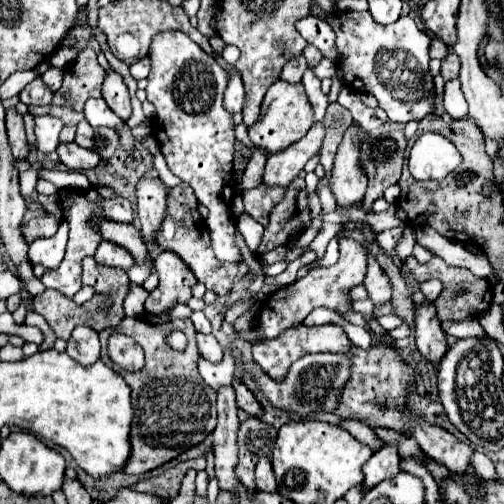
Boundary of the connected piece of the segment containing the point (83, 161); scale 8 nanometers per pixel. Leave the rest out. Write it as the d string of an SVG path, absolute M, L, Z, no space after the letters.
M75 142L59 144L57 154L59 154L59 160L71 170L91 170L101 162L101 156L97 152L79 148Z

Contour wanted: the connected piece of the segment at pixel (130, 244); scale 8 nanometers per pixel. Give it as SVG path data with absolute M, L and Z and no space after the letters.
M103 220L99 230L101 230L105 240L127 248L133 254L137 264L145 260L147 246L143 244L143 238L141 238L139 230L133 224L119 224L119 222L111 222L111 220Z

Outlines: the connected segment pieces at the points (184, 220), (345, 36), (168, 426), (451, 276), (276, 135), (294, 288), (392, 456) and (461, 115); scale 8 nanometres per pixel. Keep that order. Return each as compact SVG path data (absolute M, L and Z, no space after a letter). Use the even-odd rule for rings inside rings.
M185 182L171 188L171 192L167 196L167 212L165 212L165 220L161 224L161 230L157 234L157 244L161 250L175 252L191 268L195 278L207 286L207 290L213 290L219 296L233 292L233 280L237 276L237 264L221 262L211 252L209 230L197 212L197 198L195 198L191 186Z
M315 2L311 14L325 18L337 34L339 66L345 72L345 86L371 92L393 122L407 124L409 120L421 120L433 110L435 94L427 52L431 38L417 28L413 18L401 16L393 24L379 24L369 12L333 12L331 16L323 16ZM409 96L415 96L415 102L409 102Z
M125 318L115 332L131 336L145 350L145 366L139 372L125 372L115 366L107 354L109 330L101 330L101 362L119 372L127 386L131 388L133 420L131 420L131 456L123 468L125 474L145 474L169 460L173 460L183 450L199 444L209 432L213 432L217 422L215 390L211 390L199 376L197 362L197 342L195 328L191 320L171 320L167 324L147 324L139 318ZM173 330L181 330L187 336L185 350L173 350L167 344L167 336Z
M413 256L407 258L405 268L411 272L413 278L417 280L431 280L437 278L443 282L443 290L439 294L439 298L433 302L437 308L437 318L441 322L445 320L465 320L465 318L479 318L483 316L491 304L493 304L493 288L489 284L487 278L479 278L475 276L469 268L459 268L459 266L449 266L445 264L439 256L433 256L429 262L421 264L417 262Z
M277 80L263 98L261 118L253 126L249 126L249 140L253 146L265 150L267 154L275 154L283 152L283 148L289 148L293 142L299 142L311 126L313 110L303 84L287 84L285 80Z
M343 238L343 240L339 240L339 250L341 250L341 256L339 256L337 264L333 264L329 268L315 268L305 278L301 278L295 284L289 284L285 288L279 288L277 292L265 296L263 302L259 302L259 312L255 316L255 324L257 324L255 332L261 338L279 336L285 328L305 320L305 316L319 306L337 310L339 314L351 312L353 300L351 300L349 292L351 292L351 288L363 284L365 270L367 270L367 248L353 238Z
M385 444L379 452L375 452L367 464L363 466L363 474L365 474L365 490L373 488L375 484L379 484L381 480L387 480L391 476L397 476L401 472L399 468L399 452L397 452L397 444Z
M451 80L451 82L445 84L443 106L445 106L445 112L451 118L455 118L455 120L465 120L467 118L467 102L465 102L465 96L463 96L457 80Z

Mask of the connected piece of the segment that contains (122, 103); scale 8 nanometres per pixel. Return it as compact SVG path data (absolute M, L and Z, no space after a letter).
M113 68L107 70L103 84L101 84L101 92L103 92L103 98L109 104L109 108L115 110L123 120L127 120L131 116L129 88L119 72L115 72Z

